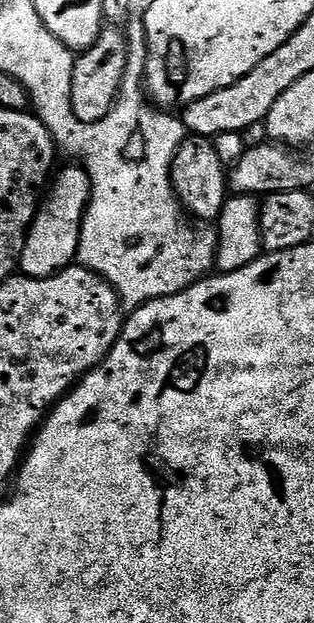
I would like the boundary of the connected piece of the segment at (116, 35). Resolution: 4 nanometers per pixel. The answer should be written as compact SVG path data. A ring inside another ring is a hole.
M118 27L103 28L96 44L74 58L72 111L76 111L76 119L80 119L80 123L96 123L116 108L130 62L130 43L127 34L122 34L122 31Z

